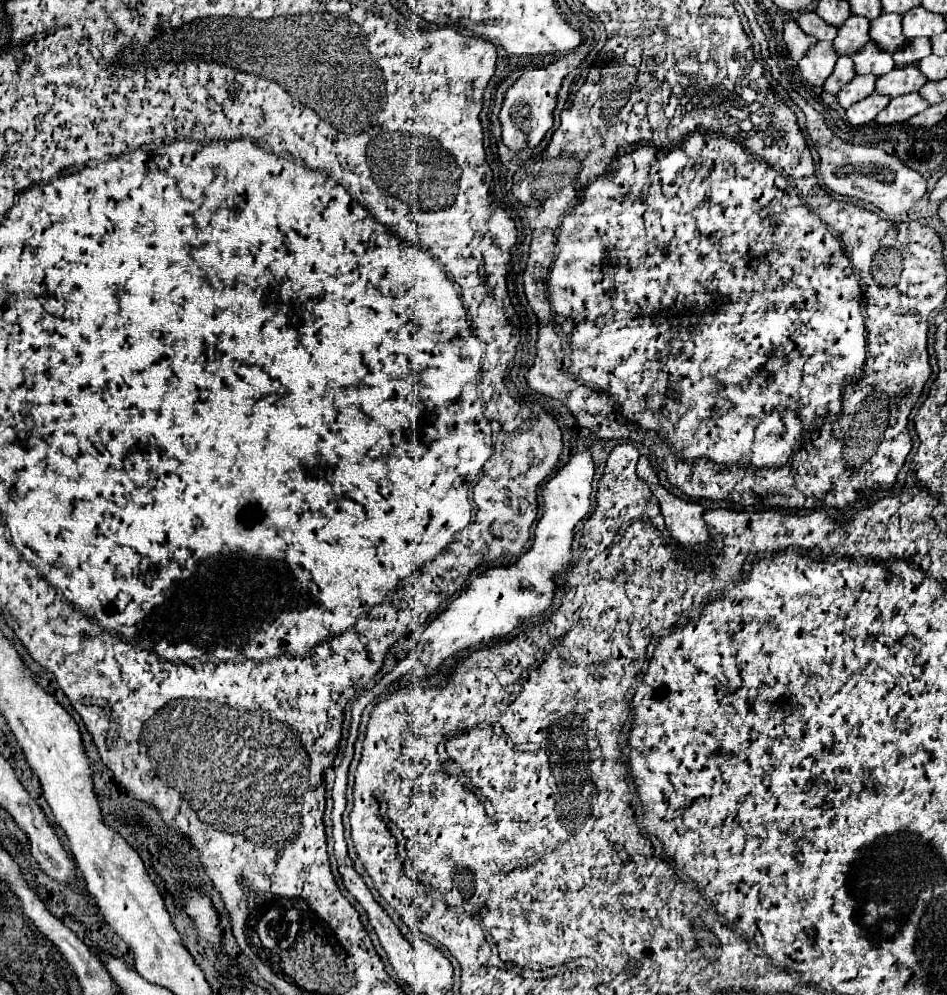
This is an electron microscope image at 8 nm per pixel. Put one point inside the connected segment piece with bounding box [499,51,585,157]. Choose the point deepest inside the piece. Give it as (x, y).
(527, 114)

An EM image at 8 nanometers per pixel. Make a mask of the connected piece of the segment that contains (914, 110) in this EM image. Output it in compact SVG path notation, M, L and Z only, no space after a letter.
M907 93L899 95L897 99L891 99L891 103L877 115L877 123L881 125L891 125L891 123L903 123L909 117L925 111L929 103L919 95L919 93Z

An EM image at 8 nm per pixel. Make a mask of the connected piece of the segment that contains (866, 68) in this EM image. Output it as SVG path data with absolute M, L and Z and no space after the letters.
M869 41L857 55L853 55L853 61L855 61L855 73L857 75L871 73L875 77L881 77L895 67L891 53L883 51L873 41Z

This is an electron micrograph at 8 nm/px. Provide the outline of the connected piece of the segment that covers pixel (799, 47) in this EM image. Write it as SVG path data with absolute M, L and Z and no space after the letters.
M787 21L787 23L785 23L783 39L785 39L787 49L789 49L789 53L791 53L791 57L793 57L795 61L799 61L799 59L807 53L807 49L817 43L817 39L805 35L795 21Z

